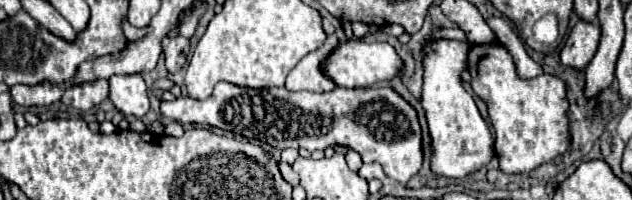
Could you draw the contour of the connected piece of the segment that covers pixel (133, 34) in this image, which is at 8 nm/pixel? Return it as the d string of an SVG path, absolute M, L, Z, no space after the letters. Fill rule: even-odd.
M126 20L122 23L122 30L128 41L139 40L139 38L143 38L145 32L147 32L147 28L135 28L135 26L131 26Z

